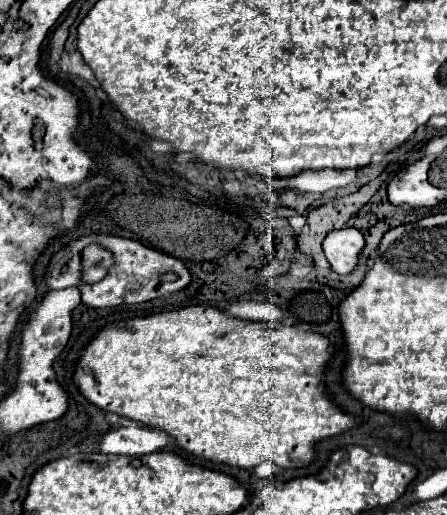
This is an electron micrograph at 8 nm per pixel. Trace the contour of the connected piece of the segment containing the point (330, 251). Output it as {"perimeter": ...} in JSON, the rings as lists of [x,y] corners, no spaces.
{"perimeter":[[[357,228],[331,230],[323,240],[323,252],[337,274],[349,274],[355,268],[363,246],[365,238]]]}

